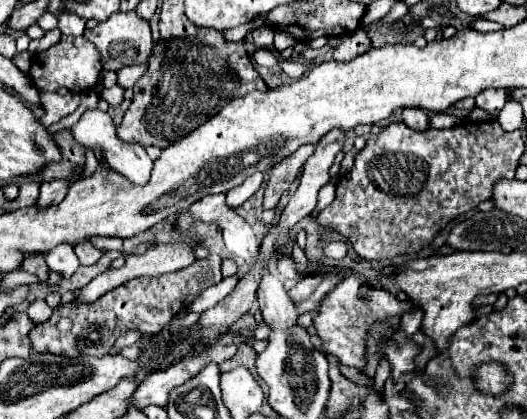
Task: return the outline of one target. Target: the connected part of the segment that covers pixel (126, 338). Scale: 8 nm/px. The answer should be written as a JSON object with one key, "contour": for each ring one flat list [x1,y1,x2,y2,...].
{"contour":[[126,332,126,334,122,334,122,336,116,340,116,344,112,346,110,354,120,354,120,350,122,350,124,346,132,346,136,340,140,340,140,332]]}

